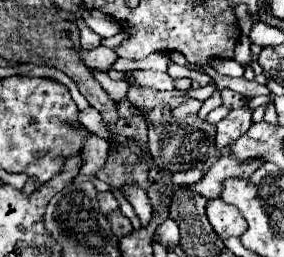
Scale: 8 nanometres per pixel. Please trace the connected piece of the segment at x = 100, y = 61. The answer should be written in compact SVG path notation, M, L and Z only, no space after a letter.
M99 46L99 48L91 50L91 52L81 52L81 50L79 50L79 54L81 54L81 58L85 60L85 64L87 64L89 68L103 70L103 72L111 70L111 66L113 66L113 64L117 62L117 58L119 58L111 48L105 48L105 46Z

